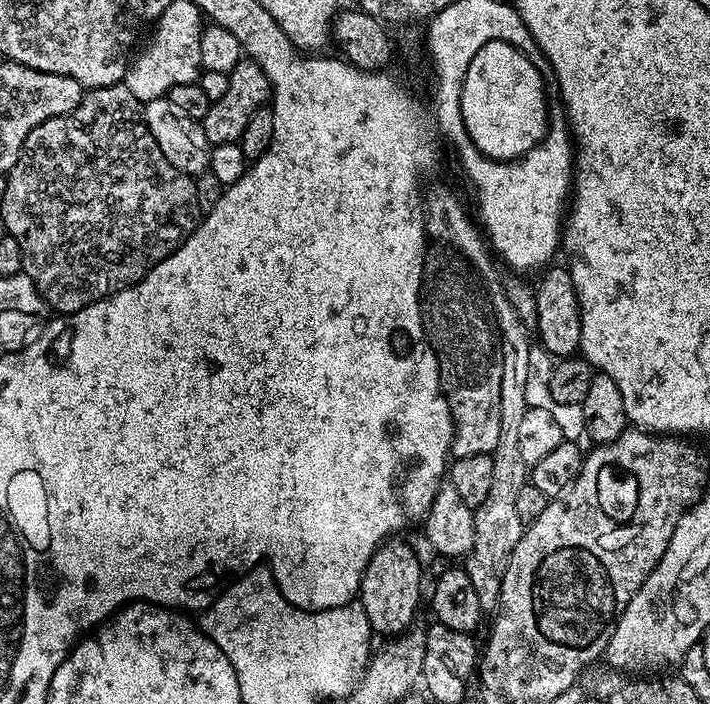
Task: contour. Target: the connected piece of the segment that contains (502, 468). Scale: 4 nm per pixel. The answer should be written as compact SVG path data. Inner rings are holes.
M508 303L498 304L494 308L497 318L502 317L500 335L498 337L498 354L502 357L502 382L500 383L500 433L496 449L491 452L494 474L490 477L490 494L486 494L486 502L474 509L474 546L469 550L462 567L470 578L474 590L478 594L481 609L492 610L500 603L502 578L506 574L506 566L510 566L510 558L514 554L514 546L522 538L526 525L518 518L518 490L529 483L530 465L522 462L522 453L518 447L518 422L526 415L530 407L526 400L526 378L529 377L531 350L533 341L528 341L529 329L519 320L518 314Z

